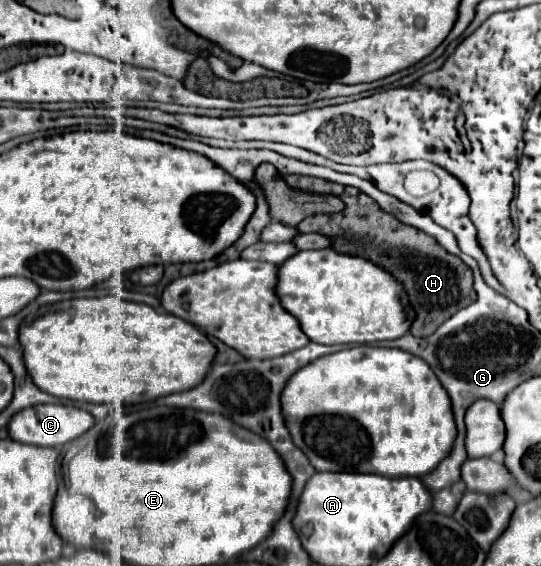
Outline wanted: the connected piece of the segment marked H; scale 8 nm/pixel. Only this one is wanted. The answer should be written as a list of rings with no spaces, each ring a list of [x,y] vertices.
[[[286,175],[284,179],[288,185],[294,185],[302,191],[332,193],[346,203],[344,215],[306,217],[298,225],[298,229],[300,233],[322,233],[332,239],[332,249],[336,249],[338,253],[366,257],[370,261],[376,261],[380,267],[388,269],[404,285],[408,301],[416,311],[416,321],[410,327],[412,335],[432,335],[448,317],[476,301],[472,269],[464,261],[460,261],[460,257],[448,253],[434,237],[422,233],[420,229],[412,229],[410,225],[404,225],[402,221],[396,221],[396,217],[384,213],[380,205],[376,205],[376,201],[372,201],[366,193],[354,187],[344,187],[306,175]]]

